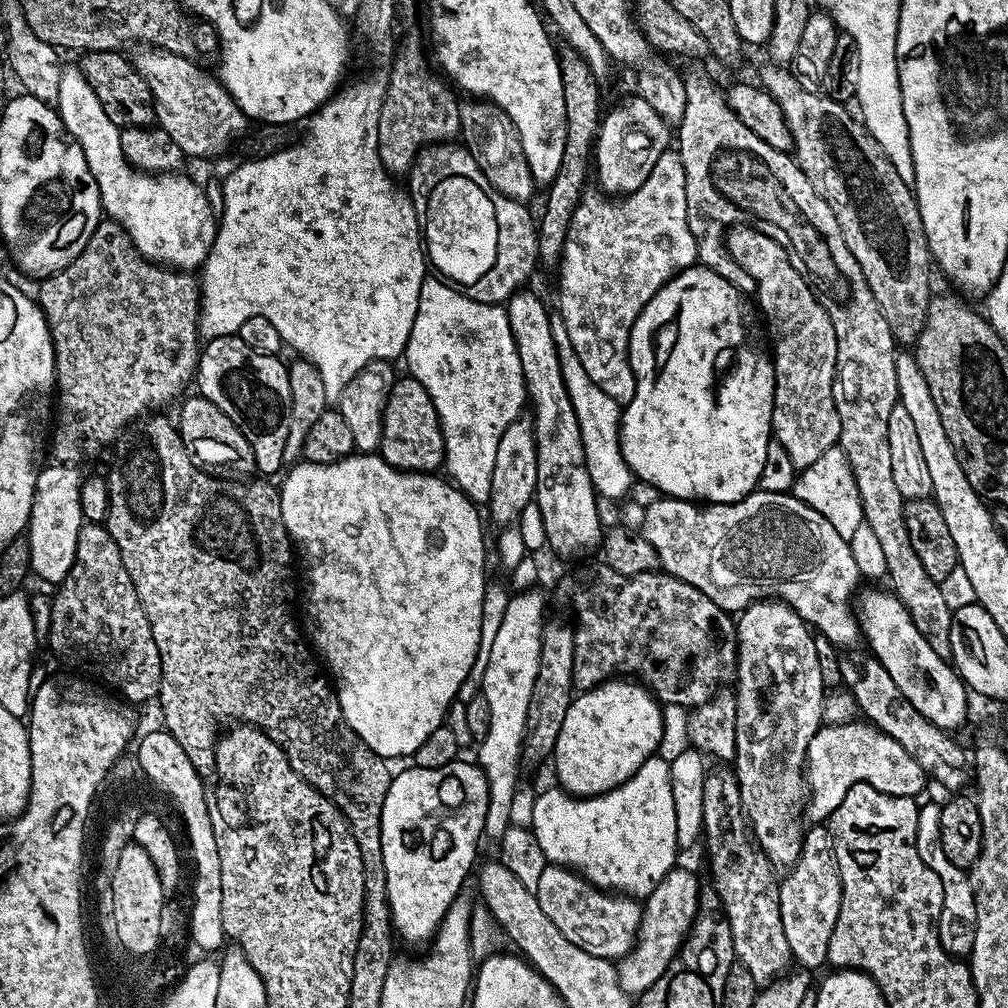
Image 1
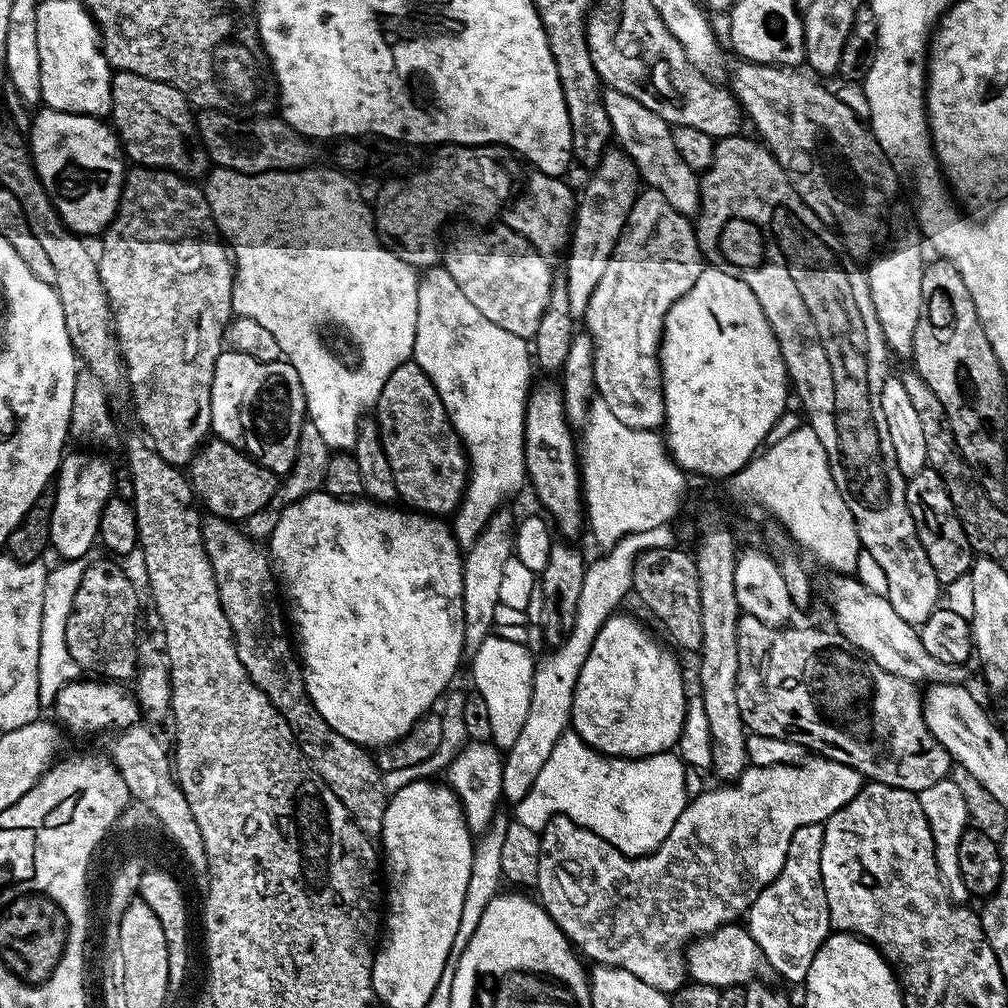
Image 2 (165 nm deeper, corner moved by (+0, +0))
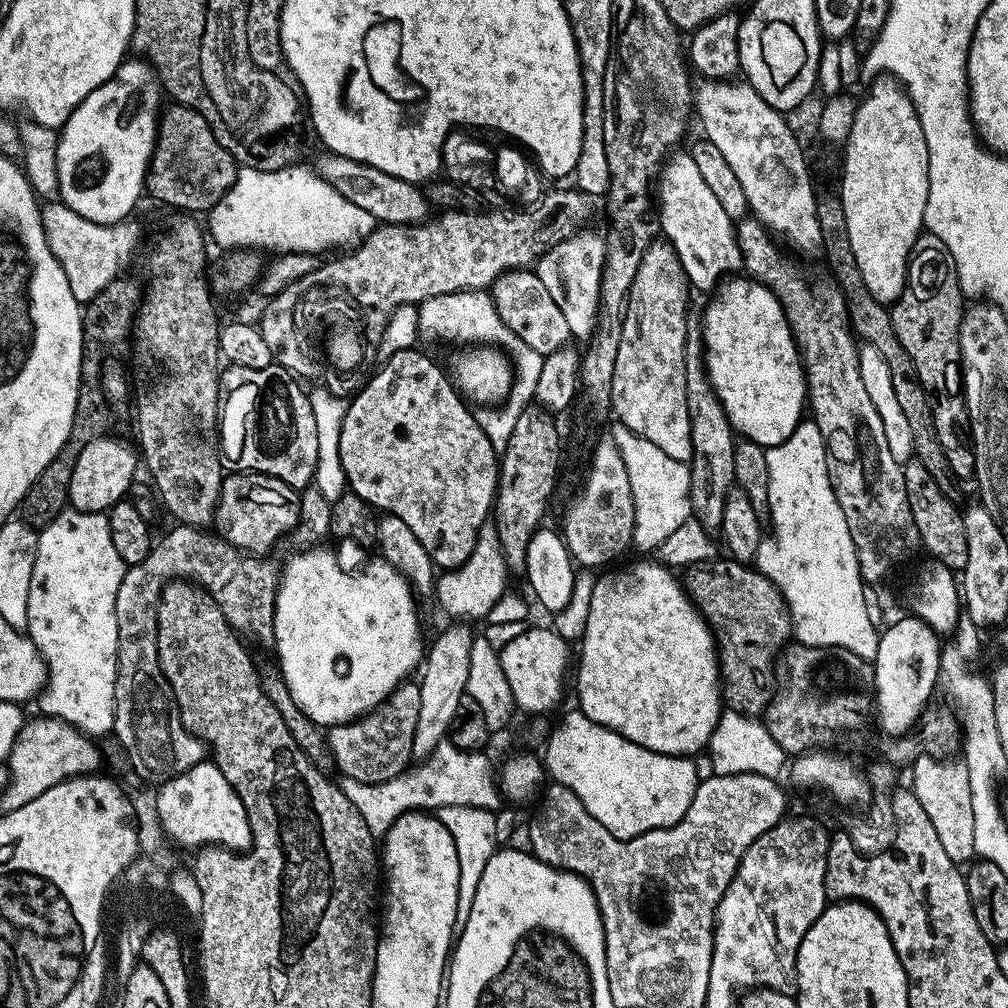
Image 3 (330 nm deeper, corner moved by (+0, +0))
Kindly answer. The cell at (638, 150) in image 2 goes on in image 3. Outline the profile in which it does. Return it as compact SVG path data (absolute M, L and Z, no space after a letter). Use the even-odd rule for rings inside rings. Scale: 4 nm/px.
M676 150L664 161L658 181L658 219L663 239L678 254L689 285L711 293L729 274L741 271L740 247L736 241L733 217L722 210L718 197L702 182L702 173L691 151Z

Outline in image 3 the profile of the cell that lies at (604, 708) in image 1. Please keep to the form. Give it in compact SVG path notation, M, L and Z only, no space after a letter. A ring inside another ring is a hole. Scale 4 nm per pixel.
M644 558L641 564L632 564L629 568L620 568L617 572L608 572L597 579L590 599L589 617L583 639L579 641L580 665L576 668L576 696L580 699L579 711L586 714L594 723L606 726L611 732L622 734L630 742L667 756L695 757L708 747L714 726L718 726L722 711L722 681L720 678L720 657L716 647L716 638L704 620L704 616L696 609L692 597L684 591L683 583L673 569L652 558Z

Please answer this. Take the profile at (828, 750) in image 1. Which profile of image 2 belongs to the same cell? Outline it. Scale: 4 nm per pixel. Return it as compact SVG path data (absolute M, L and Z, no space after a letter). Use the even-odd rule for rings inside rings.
M813 755L808 759L812 760L804 760L801 764L764 764L761 768L749 766L744 769L741 776L736 777L734 782L728 782L720 786L724 788L709 787L700 796L689 799L678 818L678 822L674 822L674 830L670 830L670 834L666 839L646 856L627 856L622 854L614 846L610 846L610 842L598 838L598 834L594 834L589 828L578 826L573 820L565 816L550 818L550 822L545 826L543 832L539 833L540 861L537 864L537 876L534 881L534 889L536 888L537 892L535 892L535 895L538 897L539 903L544 905L544 909L554 918L556 925L562 929L565 936L572 941L573 945L589 961L592 959L592 962L609 964L612 968L630 970L630 974L634 974L634 978L642 978L642 982L654 986L659 992L665 994L679 992L684 987L688 976L686 963L688 945L693 940L708 935L708 933L722 927L724 924L739 921L751 908L752 902L760 893L761 888L765 888L767 884L774 882L774 878L778 878L778 874L786 862L786 854L790 850L790 838L794 838L794 830L811 824L823 824L839 808L849 804L860 793L860 789L866 783L861 772L842 762L834 762L826 759L825 756L817 755Z

